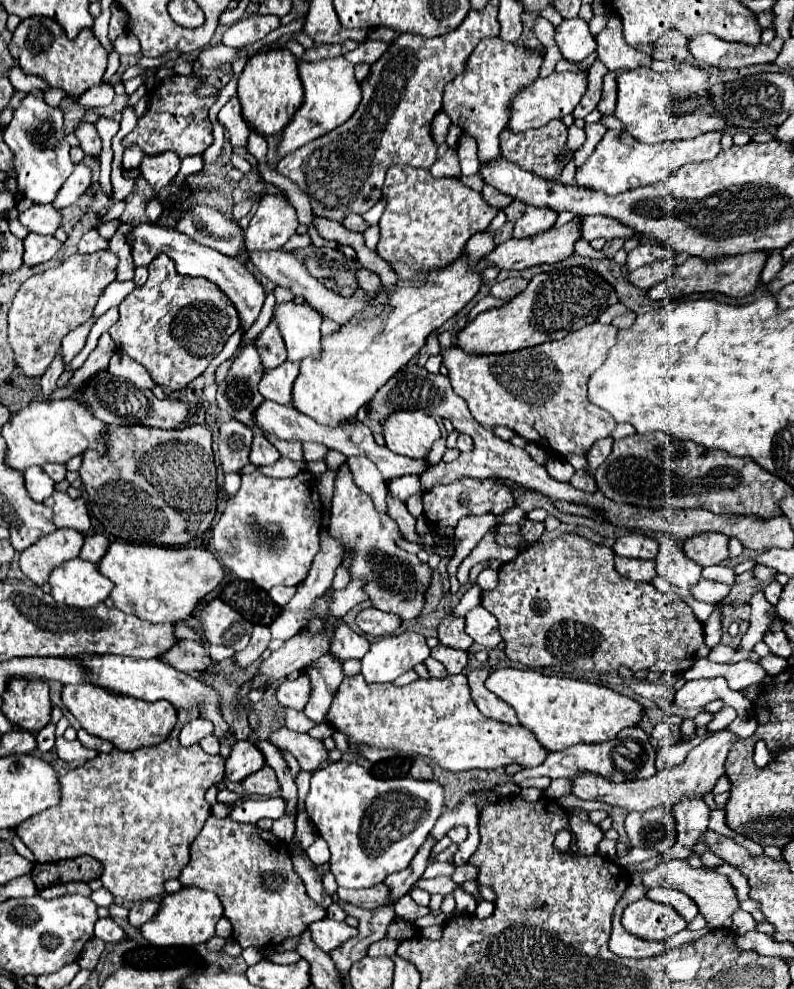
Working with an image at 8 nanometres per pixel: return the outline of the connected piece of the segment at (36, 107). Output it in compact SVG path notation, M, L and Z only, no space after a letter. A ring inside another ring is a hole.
M42 90L28 92L20 106L14 110L12 122L2 130L4 142L14 152L14 172L18 182L18 194L34 200L36 204L54 202L56 192L64 184L64 180L72 174L74 164L70 160L70 146L62 140L62 110L50 108L44 102Z

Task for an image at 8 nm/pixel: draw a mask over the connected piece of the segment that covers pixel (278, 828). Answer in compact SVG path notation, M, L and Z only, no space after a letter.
M283 815L273 822L271 831L281 841L290 843L295 833L296 816Z

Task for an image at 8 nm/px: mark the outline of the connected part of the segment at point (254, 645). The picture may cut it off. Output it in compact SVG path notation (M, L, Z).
M260 624L254 626L254 632L252 632L252 636L250 636L250 644L248 644L242 652L234 654L236 664L238 664L240 668L252 664L252 662L268 648L268 644L270 644L270 628L268 628L268 626L260 626Z

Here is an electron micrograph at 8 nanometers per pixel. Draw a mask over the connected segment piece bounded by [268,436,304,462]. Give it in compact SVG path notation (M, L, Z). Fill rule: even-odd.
M268 436L268 440L270 440L272 444L276 444L280 456L284 456L284 458L288 458L288 460L294 460L294 462L296 462L296 458L304 458L304 454L302 454L302 444L300 444L300 442L284 442L284 440L278 440L278 438L274 438L274 436Z

